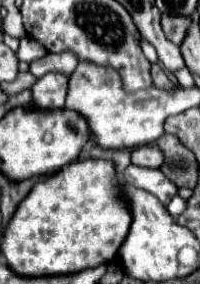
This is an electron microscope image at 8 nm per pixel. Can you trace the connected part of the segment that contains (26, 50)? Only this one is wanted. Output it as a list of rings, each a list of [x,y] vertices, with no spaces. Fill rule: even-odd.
[[[23,37],[23,39],[21,39],[17,57],[33,57],[33,59],[41,59],[41,57],[45,57],[45,55],[47,55],[47,49],[45,49],[39,41],[35,41],[35,39],[31,39],[31,37]]]

